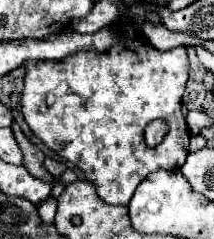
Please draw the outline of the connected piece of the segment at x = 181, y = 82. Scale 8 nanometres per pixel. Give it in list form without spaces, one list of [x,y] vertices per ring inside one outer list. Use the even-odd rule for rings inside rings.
[[[125,18],[113,24],[121,34],[121,44],[115,44],[103,54],[77,52],[63,62],[29,62],[25,64],[25,90],[21,96],[21,112],[31,132],[55,154],[73,162],[87,180],[97,188],[97,194],[107,204],[127,206],[139,182],[155,170],[177,170],[183,166],[189,154],[189,128],[181,112],[181,96],[187,84],[189,60],[185,46],[177,46],[167,52],[159,52],[149,46],[139,32],[129,28]],[[163,118],[169,122],[169,132],[157,148],[145,144],[143,130],[151,120]]]

